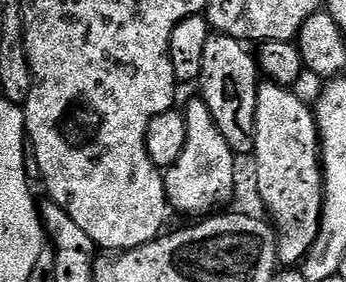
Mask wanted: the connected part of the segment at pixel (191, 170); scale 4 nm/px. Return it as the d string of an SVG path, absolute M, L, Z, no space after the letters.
M194 96L183 106L183 113L187 120L187 144L183 156L179 156L179 160L164 171L163 185L174 211L205 216L216 211L220 202L232 196L233 185L237 182L238 159L227 140L223 140L223 132L219 132L215 116L211 116L211 108L207 108L204 98Z

